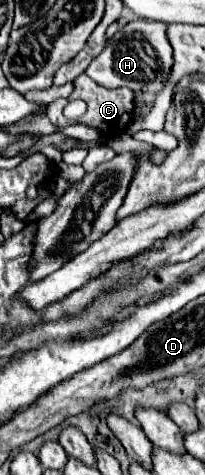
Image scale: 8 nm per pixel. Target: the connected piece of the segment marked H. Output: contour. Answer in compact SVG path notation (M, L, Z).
M134 20L120 28L106 44L102 54L92 60L86 68L86 74L104 88L120 88L128 86L140 92L152 92L154 96L160 94L170 78L172 70L172 46L166 38L166 26L156 20Z

